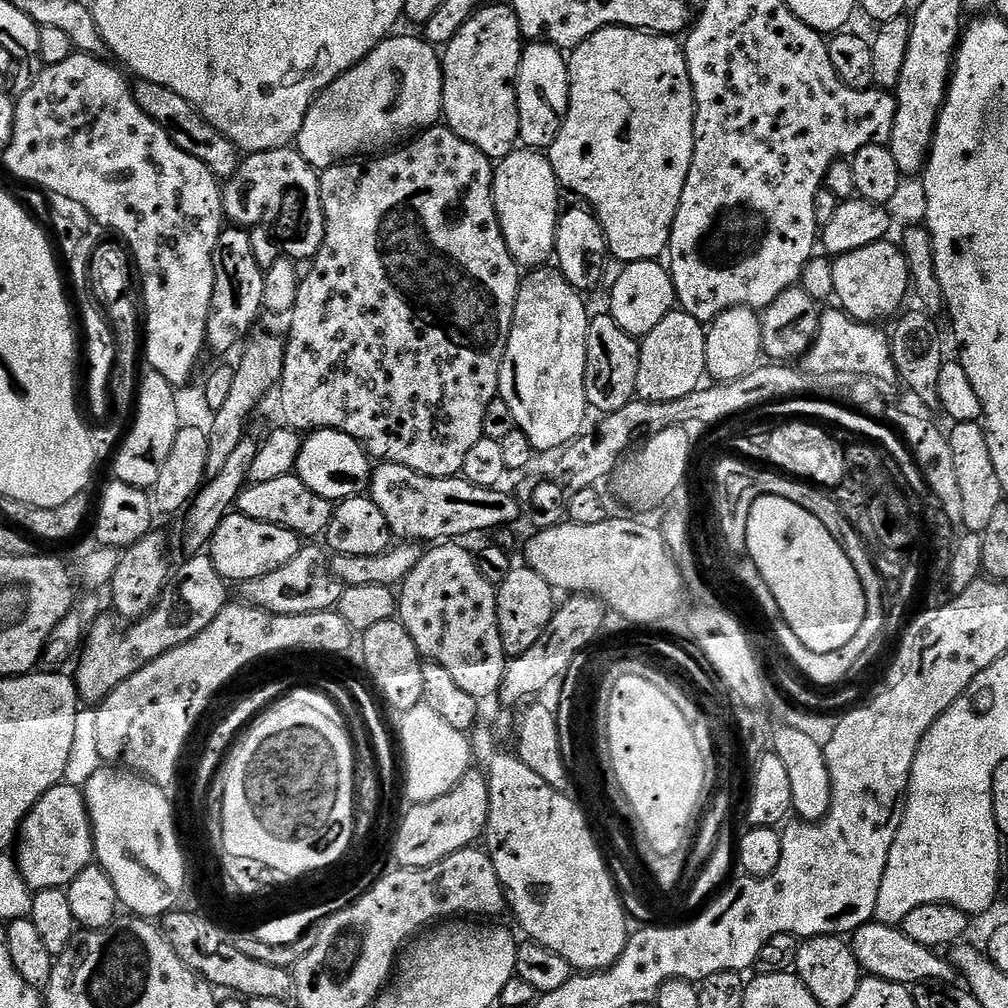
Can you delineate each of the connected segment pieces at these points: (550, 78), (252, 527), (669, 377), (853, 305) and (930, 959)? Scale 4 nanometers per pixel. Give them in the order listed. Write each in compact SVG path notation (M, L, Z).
M528 42L523 45L516 75L516 101L520 123L519 143L528 150L551 148L568 112L568 62L561 49L547 42Z
M233 510L226 518L222 518L218 530L207 545L206 552L212 557L220 576L229 582L243 582L262 578L262 574L270 574L286 566L286 562L290 562L290 558L294 558L294 554L298 554L301 547L301 537L289 528L258 522Z
M673 310L639 341L638 382L636 396L648 402L674 402L674 398L686 398L705 383L706 328L698 318L682 310Z
M888 238L879 240L870 246L850 250L831 261L835 299L843 311L861 324L875 325L877 322L884 322L880 320L887 316L895 317L905 307L904 299L910 296L908 263L899 243L892 241L891 244L890 241Z
M879 922L863 924L857 932L851 933L850 943L854 958L860 964L861 973L877 976L886 982L911 986L927 980L952 982L958 976L956 969L952 967L951 959L943 960L939 951L918 946L918 942L906 935L900 926Z

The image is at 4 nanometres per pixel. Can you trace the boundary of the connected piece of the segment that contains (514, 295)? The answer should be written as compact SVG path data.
M433 126L425 128L423 132L419 133L415 138L409 139L403 146L397 147L395 150L389 151L379 158L368 158L363 162L336 164L332 168L325 168L319 173L322 210L324 211L324 237L322 238L322 246L318 250L318 254L312 257L310 261L312 269L309 272L305 271L303 273L300 285L298 286L298 298L294 302L290 313L292 321L288 324L288 332L286 331L286 339L284 341L286 362L284 363L282 378L278 385L278 393L280 392L280 416L284 419L281 421L287 427L295 428L301 434L315 432L318 428L333 428L342 434L350 434L350 438L358 441L373 461L401 464L423 476L446 478L447 476L460 476L463 473L466 454L470 454L470 449L474 446L474 442L484 439L482 421L486 418L486 406L490 406L490 402L497 399L500 391L500 367L502 366L502 358L506 350L506 342L508 341L510 326L514 318L514 306L516 305L522 279L522 269L506 246L504 235L500 229L500 219L492 201L493 171L493 161L489 160L486 154L482 154L482 150L478 150L474 146L470 146L470 142L458 138L458 134L451 132L447 126Z

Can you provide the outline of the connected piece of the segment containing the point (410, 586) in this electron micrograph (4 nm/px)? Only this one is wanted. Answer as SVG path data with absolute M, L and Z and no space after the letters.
M440 542L432 548L423 553L418 562L418 566L414 566L414 570L410 570L410 574L404 579L403 584L398 588L398 619L402 626L406 626L406 634L410 634L410 638L414 638L414 646L418 646L421 657L425 661L432 661L437 663L438 666L442 666L457 682L459 689L464 690L466 694L470 694L470 697L478 700L479 702L485 702L499 693L502 686L502 674L506 670L506 666L509 662L509 657L504 651L502 646L502 634L498 630L498 618L496 617L496 589L497 585L486 582L486 578L482 578L482 574L478 571L476 565L475 555L471 551L467 552L463 548L463 543L460 542Z

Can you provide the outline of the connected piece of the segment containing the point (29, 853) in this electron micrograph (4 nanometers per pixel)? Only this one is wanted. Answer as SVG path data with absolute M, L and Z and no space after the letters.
M61 782L56 784L50 790L46 790L46 794L42 794L42 798L35 804L30 810L30 814L24 820L23 824L20 825L20 830L18 833L18 843L14 848L14 859L16 865L20 868L20 873L25 882L28 883L28 887L32 889L33 893L36 894L52 894L55 888L60 888L60 890L67 889L70 882L74 882L74 878L78 878L78 874L82 874L82 870L86 870L93 863L94 860L94 845L92 843L92 819L88 816L88 803L84 800L84 793L79 787L74 785Z

